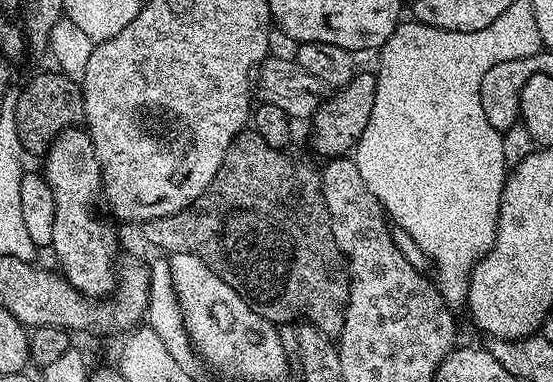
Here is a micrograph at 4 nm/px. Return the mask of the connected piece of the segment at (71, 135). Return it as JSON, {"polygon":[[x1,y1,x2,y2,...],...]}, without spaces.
{"polygon":[[82,126,65,128,50,144,44,163,44,175,48,186,52,186,52,198,56,202,50,248,58,259,57,267,64,273,66,281,83,296,105,298,114,291,114,259,120,255,120,243,115,225,105,224,94,205,102,196,102,163,98,161,89,131]]}

